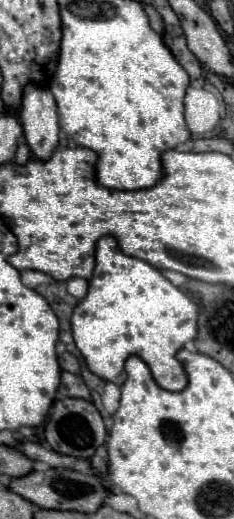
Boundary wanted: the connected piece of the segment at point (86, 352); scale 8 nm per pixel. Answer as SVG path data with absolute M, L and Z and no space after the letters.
M113 236L97 242L97 266L89 280L89 292L73 312L71 326L77 348L89 370L103 380L123 384L123 364L129 356L139 356L151 368L153 378L165 390L177 392L187 386L187 372L175 354L185 342L197 336L199 306L177 286L173 286L155 266L125 256Z

